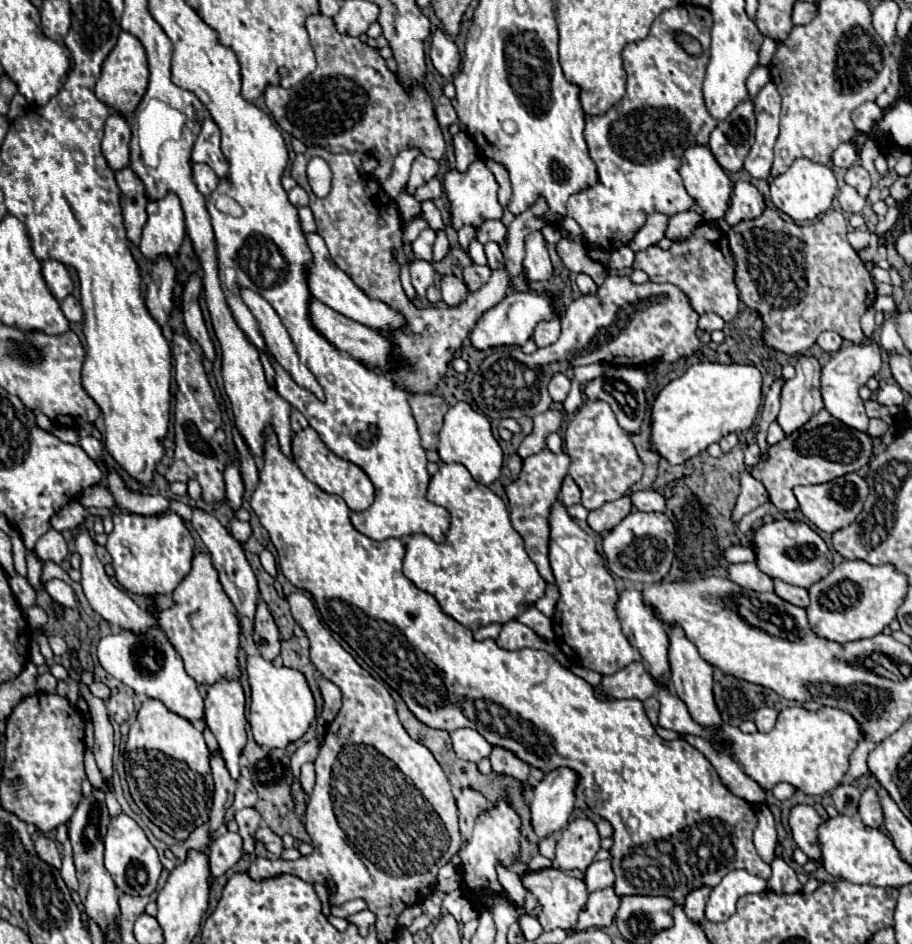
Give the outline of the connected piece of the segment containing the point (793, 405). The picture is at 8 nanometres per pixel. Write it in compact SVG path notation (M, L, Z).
M801 355L797 359L795 371L797 375L785 383L785 389L781 393L781 411L777 415L777 423L781 425L785 435L797 431L823 409L819 391L819 361L811 355Z

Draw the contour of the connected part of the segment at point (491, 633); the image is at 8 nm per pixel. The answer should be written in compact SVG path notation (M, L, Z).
M487 625L487 627L481 627L473 637L475 637L477 641L483 641L483 639L495 639L495 637L499 635L499 631L501 631L501 625Z

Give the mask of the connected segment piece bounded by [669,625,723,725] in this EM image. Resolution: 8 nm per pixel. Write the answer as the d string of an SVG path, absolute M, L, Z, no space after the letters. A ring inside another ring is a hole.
M669 625L669 685L685 701L691 717L699 725L721 725L721 715L717 713L713 701L713 667L697 653L697 647L685 637L685 631L679 625Z

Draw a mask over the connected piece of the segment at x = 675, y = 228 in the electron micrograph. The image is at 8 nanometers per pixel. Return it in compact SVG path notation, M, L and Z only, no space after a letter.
M685 211L685 213L677 213L669 219L669 227L667 227L667 239L671 241L679 241L685 239L689 233L693 233L693 229L703 221L703 217L697 211Z

